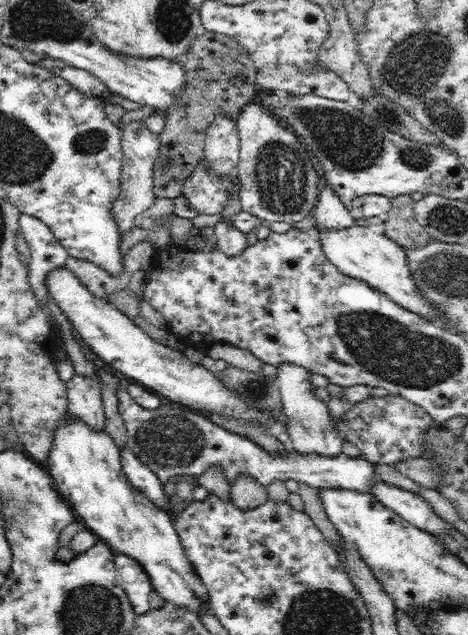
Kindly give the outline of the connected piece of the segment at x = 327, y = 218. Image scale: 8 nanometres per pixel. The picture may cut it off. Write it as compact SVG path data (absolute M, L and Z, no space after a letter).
M323 179L319 185L313 220L324 229L345 229L354 224L356 214L346 207L335 190Z

